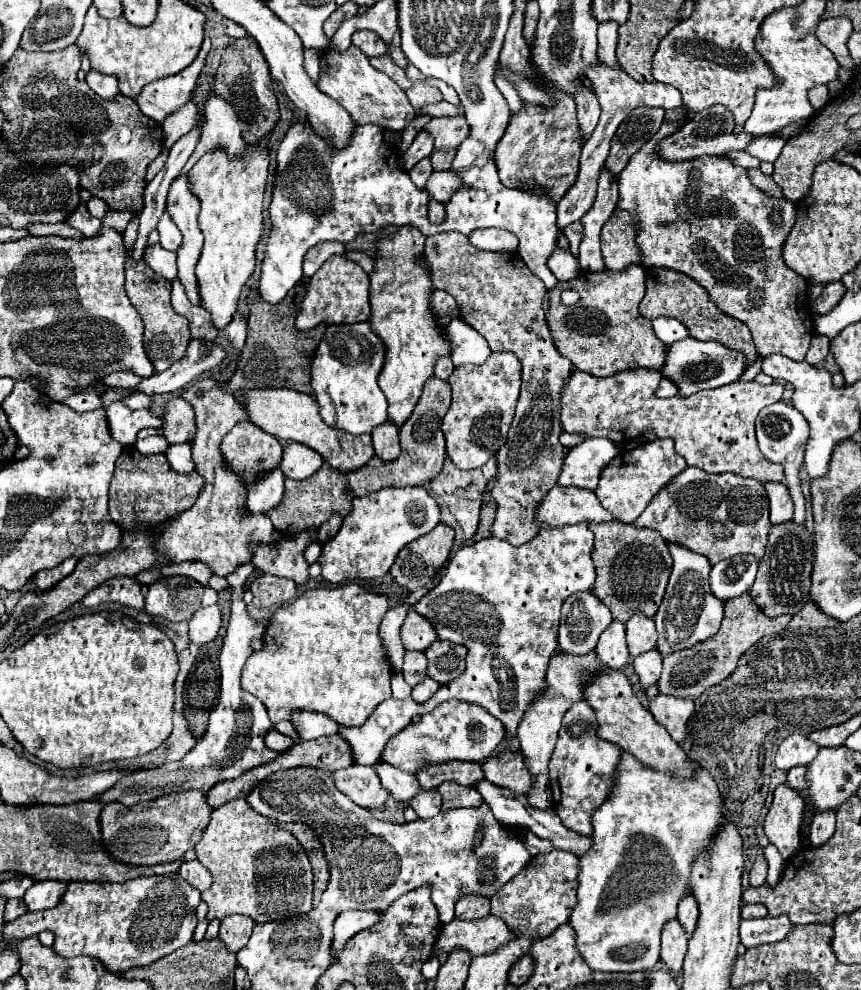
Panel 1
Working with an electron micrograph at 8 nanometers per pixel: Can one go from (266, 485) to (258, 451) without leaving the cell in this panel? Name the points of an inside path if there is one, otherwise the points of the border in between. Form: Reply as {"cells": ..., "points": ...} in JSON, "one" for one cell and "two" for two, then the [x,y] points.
{"cells":"two","points":[[247,485],[249,481],[256,481],[256,477],[261,476],[264,473],[270,471],[270,469],[273,469],[274,467],[280,465]]}

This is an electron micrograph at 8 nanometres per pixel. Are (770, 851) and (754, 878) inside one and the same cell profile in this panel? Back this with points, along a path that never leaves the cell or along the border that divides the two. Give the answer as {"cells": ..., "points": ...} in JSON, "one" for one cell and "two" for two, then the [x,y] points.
{"cells":"two","points":[[761,853],[765,857],[765,860],[768,864],[768,874],[766,883]]}

